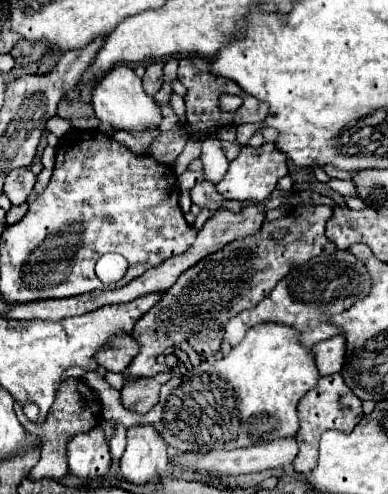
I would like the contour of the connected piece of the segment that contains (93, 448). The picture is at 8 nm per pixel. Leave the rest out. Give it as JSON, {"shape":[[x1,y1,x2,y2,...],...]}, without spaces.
{"shape":[[99,420,89,432,75,434,67,442,69,470,79,478,101,478,109,472,111,454,105,438,105,422]]}

